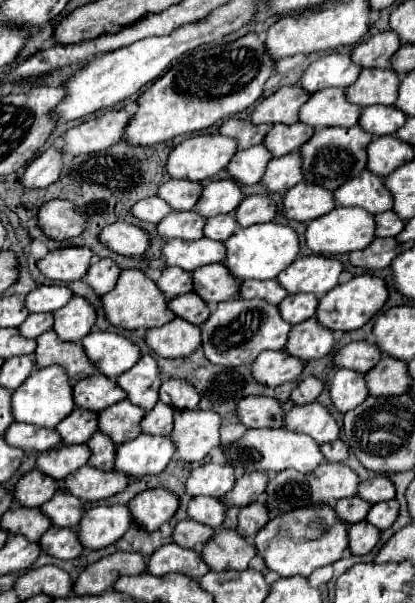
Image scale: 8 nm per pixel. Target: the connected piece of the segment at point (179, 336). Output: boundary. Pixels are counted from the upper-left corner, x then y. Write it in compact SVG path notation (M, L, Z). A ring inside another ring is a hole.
M174 318L166 326L150 328L144 336L150 350L162 358L180 358L192 354L200 346L200 328Z

